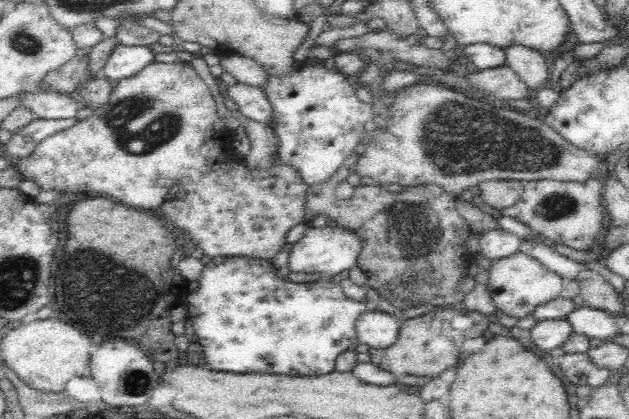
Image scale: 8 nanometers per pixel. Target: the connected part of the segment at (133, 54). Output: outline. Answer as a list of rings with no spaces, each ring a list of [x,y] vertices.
[[[120,44],[112,52],[101,74],[115,84],[137,75],[141,69],[155,61],[155,56],[149,46]]]

